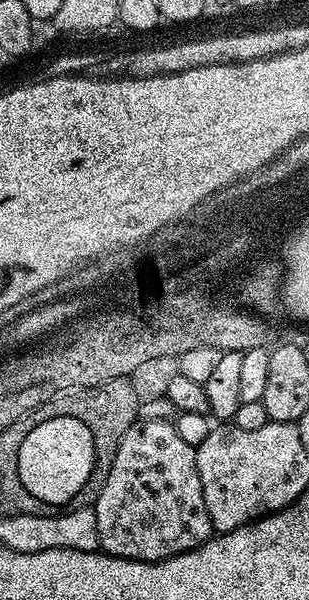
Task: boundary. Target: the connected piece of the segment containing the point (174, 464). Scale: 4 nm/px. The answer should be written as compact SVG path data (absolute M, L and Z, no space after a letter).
M139 420L128 435L120 439L116 459L112 459L112 471L108 471L104 491L100 491L100 499L96 499L93 510L101 552L109 553L111 557L163 561L200 547L214 533L208 519L208 507L204 507L200 471L196 471L196 448L180 439L173 420Z

